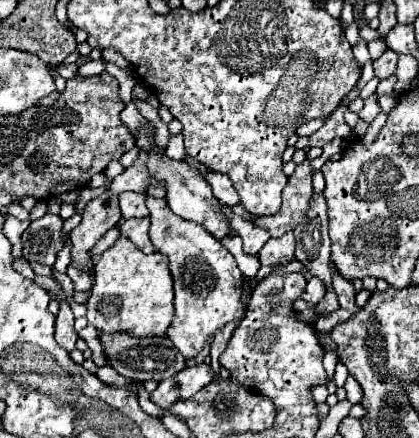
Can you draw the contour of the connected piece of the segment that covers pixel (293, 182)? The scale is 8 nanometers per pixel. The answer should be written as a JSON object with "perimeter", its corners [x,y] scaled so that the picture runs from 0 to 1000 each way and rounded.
{"perimeter":[[[737,363],[709,377],[704,395],[690,404],[685,427],[675,436],[675,468],[656,491],[642,495],[613,495],[604,491],[604,509],[632,527],[642,527],[647,541],[675,541],[680,532],[699,527],[718,505],[728,505],[728,486],[737,482],[737,459],[747,454],[747,386]]]}

